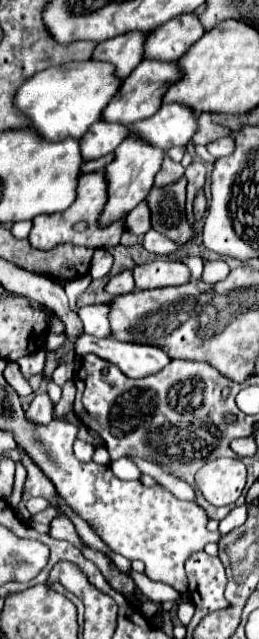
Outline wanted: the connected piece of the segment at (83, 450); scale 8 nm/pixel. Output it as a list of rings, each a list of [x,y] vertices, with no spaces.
[[[75,441],[75,457],[77,457],[79,461],[91,461],[93,451],[95,451],[95,447],[93,447],[91,443],[85,443],[85,441]]]

